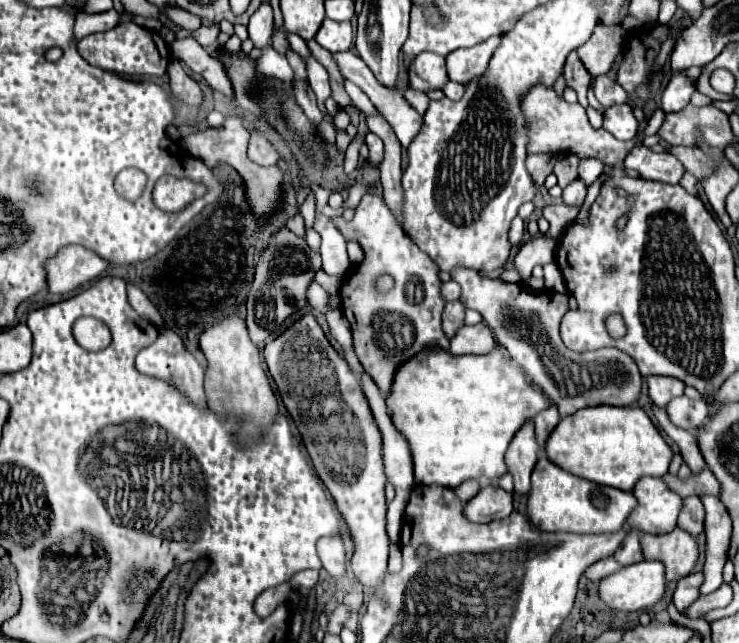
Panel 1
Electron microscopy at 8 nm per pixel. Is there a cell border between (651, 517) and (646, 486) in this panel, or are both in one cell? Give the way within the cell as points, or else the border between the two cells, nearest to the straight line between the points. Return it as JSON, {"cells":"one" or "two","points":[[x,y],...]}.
{"cells":"one","points":[[650,515],[654,494]]}

